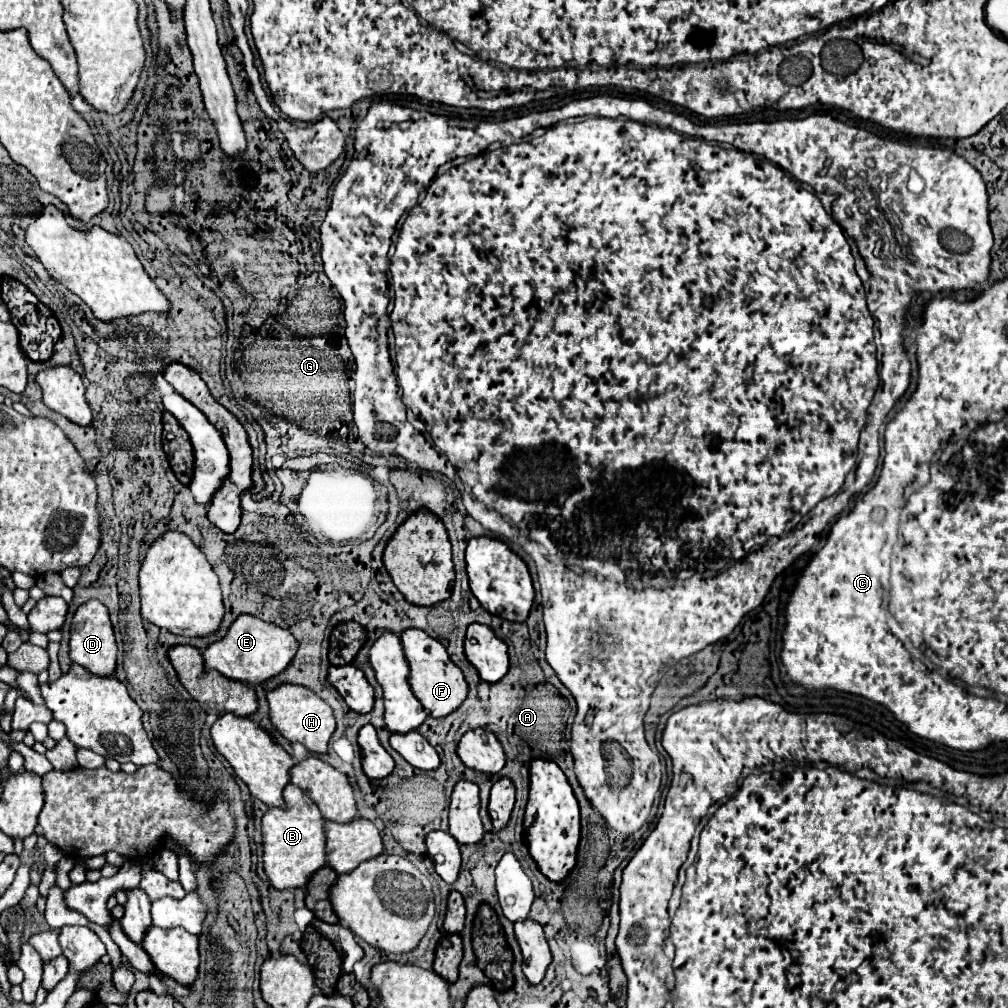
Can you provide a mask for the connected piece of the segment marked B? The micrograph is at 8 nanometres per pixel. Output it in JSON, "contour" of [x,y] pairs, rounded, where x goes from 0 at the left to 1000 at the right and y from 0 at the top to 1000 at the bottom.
{"contour":[[[286,778],[282,782],[282,802],[268,802],[262,810],[260,810],[260,841],[262,841],[262,865],[268,873],[268,877],[274,883],[282,883],[282,881],[302,881],[306,871],[317,861],[323,859],[323,847],[321,847],[321,812],[315,804],[315,800],[304,790],[304,786],[300,786],[298,782],[294,782],[292,778]]]}

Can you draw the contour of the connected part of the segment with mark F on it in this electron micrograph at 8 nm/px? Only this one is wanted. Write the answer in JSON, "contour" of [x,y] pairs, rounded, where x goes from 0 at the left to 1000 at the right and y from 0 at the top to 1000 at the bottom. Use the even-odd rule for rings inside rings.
{"contour":[[[405,623],[397,629],[399,641],[401,641],[401,649],[407,661],[407,683],[411,687],[411,690],[417,694],[417,698],[427,706],[427,710],[437,712],[442,710],[446,706],[450,706],[462,692],[464,688],[464,679],[456,667],[454,661],[448,659],[442,643],[438,641],[438,637],[435,637],[433,633],[425,631],[421,625],[415,623]]]}

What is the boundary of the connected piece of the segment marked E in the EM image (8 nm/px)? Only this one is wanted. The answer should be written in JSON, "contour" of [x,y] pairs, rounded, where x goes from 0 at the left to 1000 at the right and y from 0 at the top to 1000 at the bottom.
{"contour":[[[238,609],[230,617],[230,621],[224,625],[224,631],[220,635],[210,637],[200,647],[200,653],[202,653],[202,663],[206,665],[216,665],[218,669],[230,675],[238,675],[242,679],[258,679],[278,669],[288,659],[294,645],[296,645],[296,637],[286,625],[274,619],[262,617],[254,611]]]}

